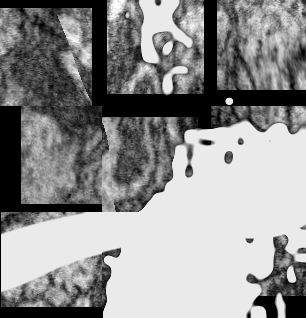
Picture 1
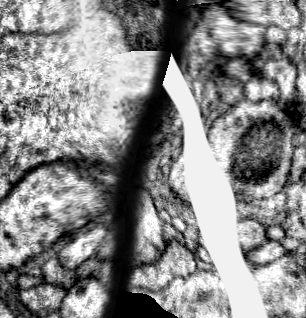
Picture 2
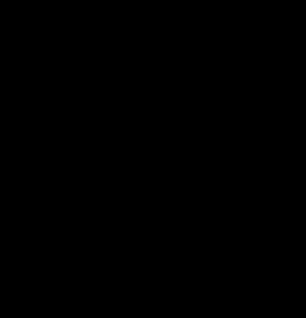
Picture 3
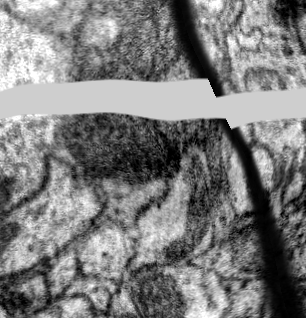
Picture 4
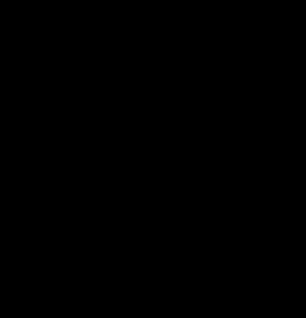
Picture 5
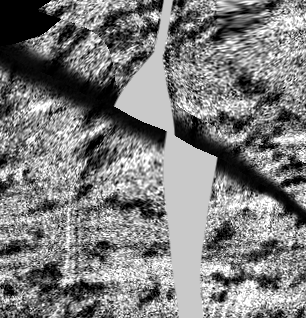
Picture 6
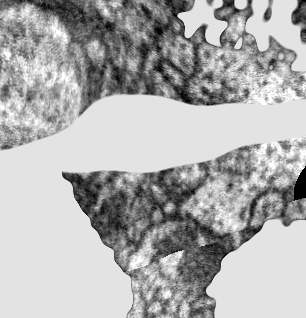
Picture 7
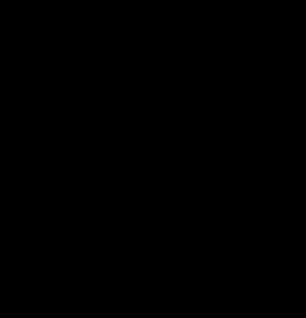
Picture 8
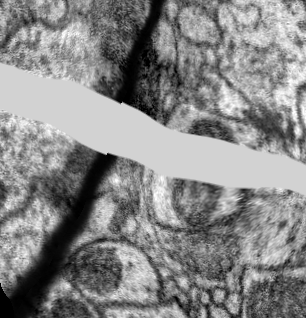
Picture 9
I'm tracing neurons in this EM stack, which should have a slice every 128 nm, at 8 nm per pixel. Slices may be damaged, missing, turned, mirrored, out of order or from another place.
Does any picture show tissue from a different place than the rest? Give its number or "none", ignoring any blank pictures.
6

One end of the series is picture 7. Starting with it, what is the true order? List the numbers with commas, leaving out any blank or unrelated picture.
7, 2, 9, 4, 1

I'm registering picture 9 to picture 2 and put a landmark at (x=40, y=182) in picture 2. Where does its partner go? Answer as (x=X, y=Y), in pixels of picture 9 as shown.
(x=19, y=224)

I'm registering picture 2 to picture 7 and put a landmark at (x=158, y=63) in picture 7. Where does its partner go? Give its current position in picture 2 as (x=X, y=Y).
(x=250, y=21)

